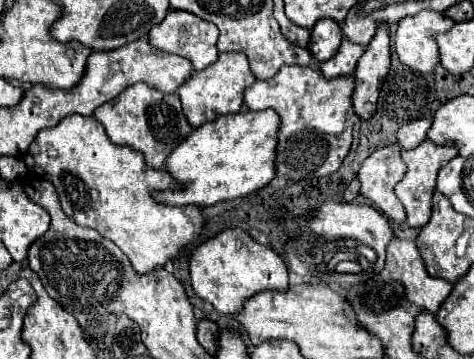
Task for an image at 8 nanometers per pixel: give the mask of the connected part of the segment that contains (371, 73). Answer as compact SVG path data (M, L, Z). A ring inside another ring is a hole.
M382 24L372 42L366 46L362 58L358 60L356 72L354 72L354 94L352 94L352 104L354 112L360 118L370 118L376 110L376 100L380 86L384 78L388 76L390 70L390 28L388 24Z

